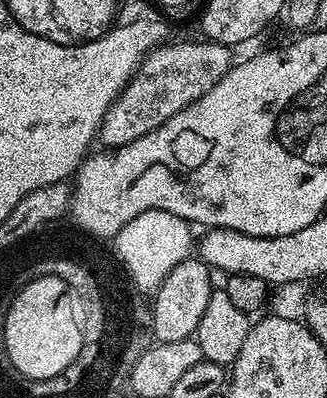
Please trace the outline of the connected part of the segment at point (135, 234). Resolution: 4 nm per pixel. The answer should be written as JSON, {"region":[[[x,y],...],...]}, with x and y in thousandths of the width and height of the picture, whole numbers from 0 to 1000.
{"region":[[[434,530],[434,540],[410,540],[410,550],[398,550],[398,560],[355,585],[349,643],[382,656],[422,731],[437,741],[465,741],[508,691],[544,671],[544,661],[575,653],[593,626],[587,583],[593,575],[578,558],[544,540],[520,540],[520,530]]]}

